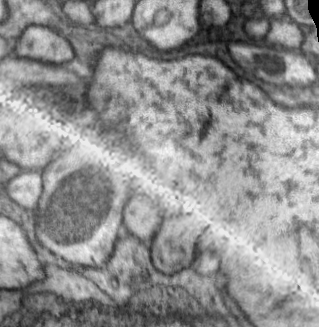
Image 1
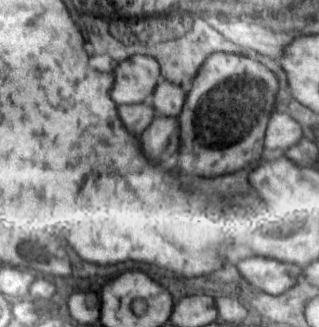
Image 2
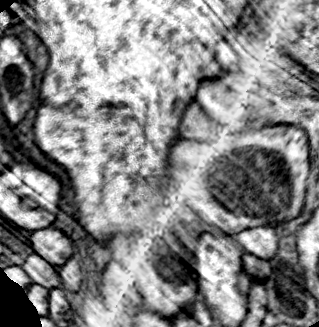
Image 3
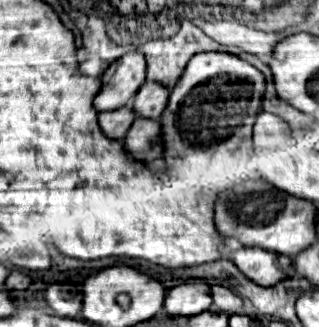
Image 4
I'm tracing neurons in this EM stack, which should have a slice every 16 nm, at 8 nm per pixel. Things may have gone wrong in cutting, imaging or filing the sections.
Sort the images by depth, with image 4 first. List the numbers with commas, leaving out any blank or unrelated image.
4, 2, 3, 1

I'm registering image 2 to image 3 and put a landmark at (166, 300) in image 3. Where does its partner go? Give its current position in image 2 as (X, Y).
(308, 245)

